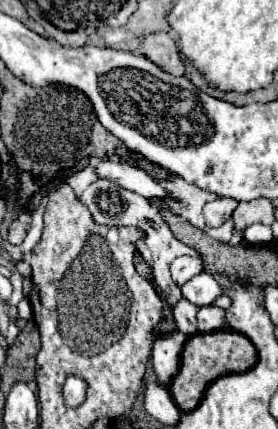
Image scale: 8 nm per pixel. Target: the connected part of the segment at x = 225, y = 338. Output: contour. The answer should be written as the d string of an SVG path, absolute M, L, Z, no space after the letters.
M220 329L214 333L196 333L196 339L188 339L184 345L180 371L170 385L172 399L182 411L192 411L198 407L212 381L216 381L222 375L244 373L252 369L254 363L256 363L256 347L242 333L230 329Z

